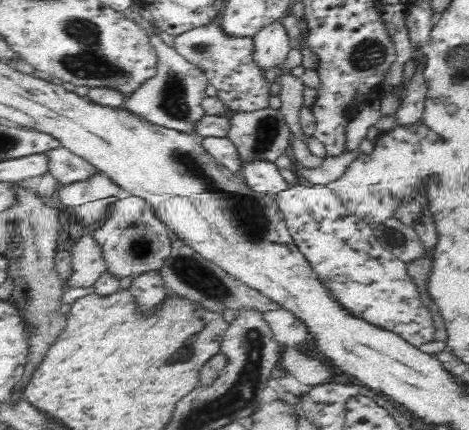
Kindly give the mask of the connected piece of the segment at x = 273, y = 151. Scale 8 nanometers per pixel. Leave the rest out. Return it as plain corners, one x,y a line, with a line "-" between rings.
269,107
255,112
239,111
231,115
229,119
230,127
227,137
238,148
237,152
243,166
261,159
275,162
281,154
288,153
289,138
292,136
281,110
273,110

